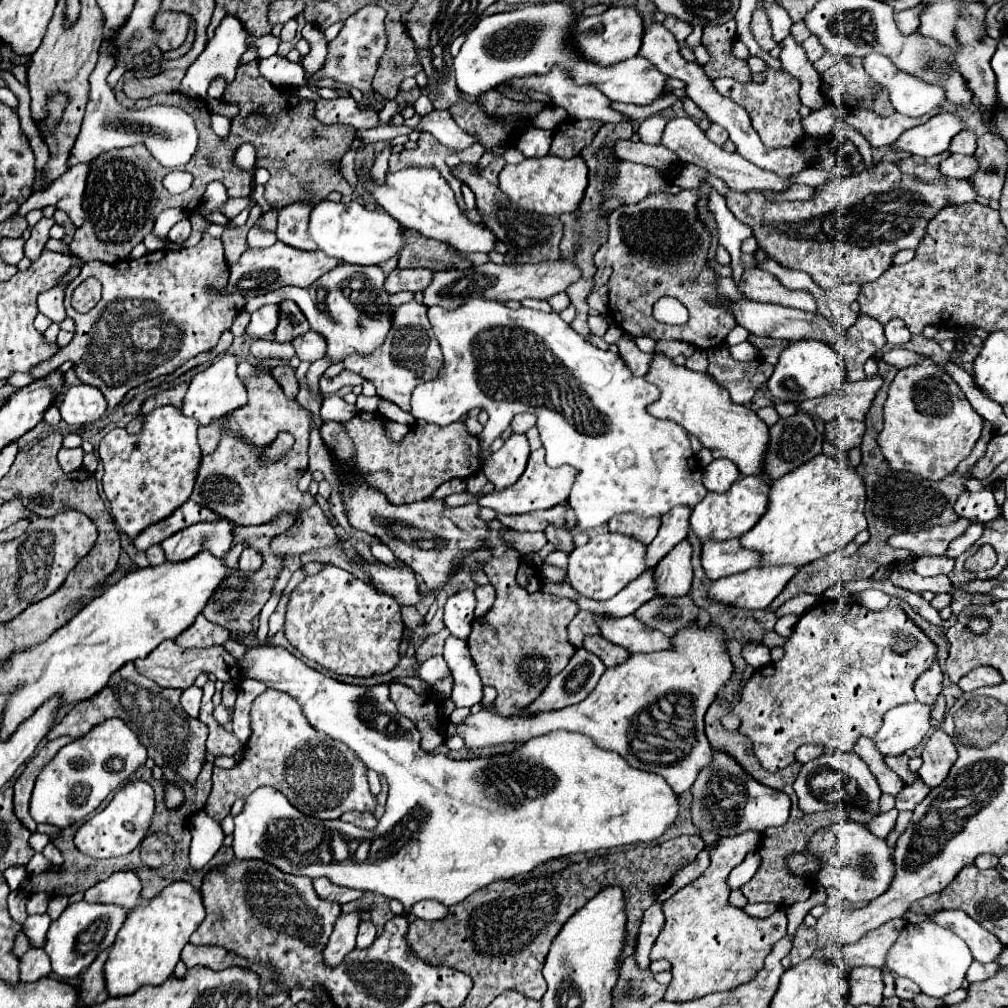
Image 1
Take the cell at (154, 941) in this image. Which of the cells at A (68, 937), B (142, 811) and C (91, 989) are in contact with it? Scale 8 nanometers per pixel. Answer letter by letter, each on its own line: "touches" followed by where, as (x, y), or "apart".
A: touches (120, 929)
B: apart
C: touches (104, 973)

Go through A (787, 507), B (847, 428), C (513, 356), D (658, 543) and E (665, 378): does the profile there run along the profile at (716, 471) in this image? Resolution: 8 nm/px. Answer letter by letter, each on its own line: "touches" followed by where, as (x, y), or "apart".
A: apart
B: apart
C: touches (702, 481)
D: apart
E: touches (732, 462)

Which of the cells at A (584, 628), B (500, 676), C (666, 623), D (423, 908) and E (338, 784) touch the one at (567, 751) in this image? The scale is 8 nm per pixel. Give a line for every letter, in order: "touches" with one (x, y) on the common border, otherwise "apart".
A: apart
B: apart
C: apart
D: touches (429, 899)
E: touches (315, 728)

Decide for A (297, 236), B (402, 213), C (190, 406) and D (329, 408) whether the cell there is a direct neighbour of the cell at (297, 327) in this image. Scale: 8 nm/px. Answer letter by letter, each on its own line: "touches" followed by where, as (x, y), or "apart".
A: apart
B: apart
C: apart
D: apart

